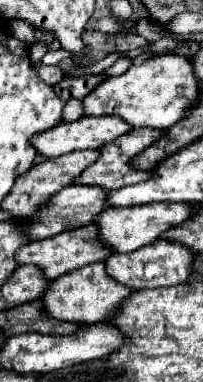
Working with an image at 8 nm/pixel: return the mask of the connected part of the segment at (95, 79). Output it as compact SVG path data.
M98 74L98 76L66 76L62 82L58 82L54 86L56 94L62 98L62 100L68 100L68 98L84 98L86 92L92 92L106 76L104 74Z

